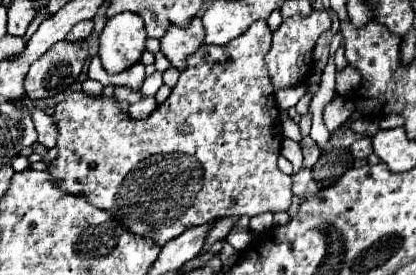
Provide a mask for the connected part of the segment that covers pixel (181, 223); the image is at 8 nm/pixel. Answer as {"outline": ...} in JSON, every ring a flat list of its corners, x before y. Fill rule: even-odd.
{"outline":[[256,21,256,25,252,25,244,35,236,37,234,41,230,41,224,47,218,45,202,45,192,57,188,57,188,69,180,73,180,81,178,85,172,89,170,97,158,105,158,109,142,119,142,121,134,121,128,115,124,115,120,111,120,103,114,101,114,97,90,97,84,91,80,93,72,93,68,95,66,101,62,101,56,109,54,109,54,117,58,121,60,127,60,135,58,135,58,149,60,155,56,161,50,163,48,173,52,175,52,181,56,187,60,187,62,191,68,193,84,193,86,199,100,207,110,211,126,229,130,229,132,233,138,233,142,237,150,237,154,239,158,245,166,245,170,239,182,235,186,229,208,223,212,219,222,219,222,217,234,217,234,215,260,215,260,213,278,213,278,211,288,211,290,207,290,199,292,199,292,177,284,175,278,167,276,167,276,159,280,155,280,137,282,137,282,121,280,121,280,113,276,107,276,99,274,99,274,89,272,89,272,79,268,77,268,69,264,65,264,55,270,49,272,41,272,33,268,29,268,25,264,21],[130,179,130,195,122,195,122,185]]}

